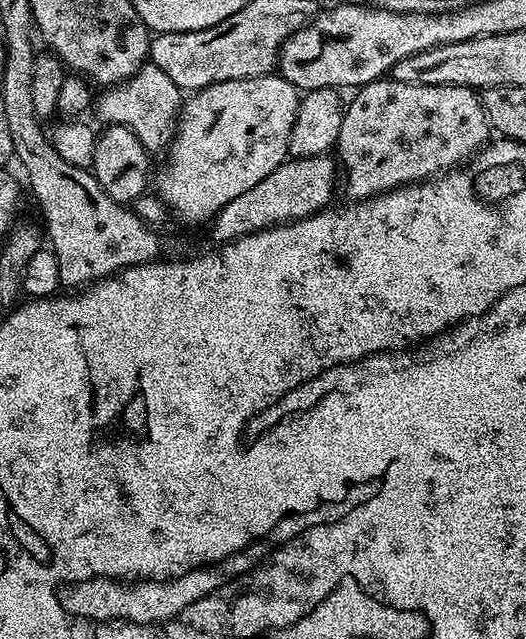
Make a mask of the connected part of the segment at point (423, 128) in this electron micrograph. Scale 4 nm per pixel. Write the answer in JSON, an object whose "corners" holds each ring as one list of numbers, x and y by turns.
{"corners":[[382,79,360,86,350,97,353,98,350,101,348,98,345,105,343,127,339,127,339,139,335,146,335,157,343,170,343,185,345,181,345,193,349,196,346,198,350,202,367,201,369,198,377,197,381,193,390,193,391,190,399,189,403,185,412,185,418,181,423,181,464,166,478,151,485,148,491,137,489,117,486,115,485,108,481,102,481,93,476,89,468,89,462,85,412,85,402,81]]}

